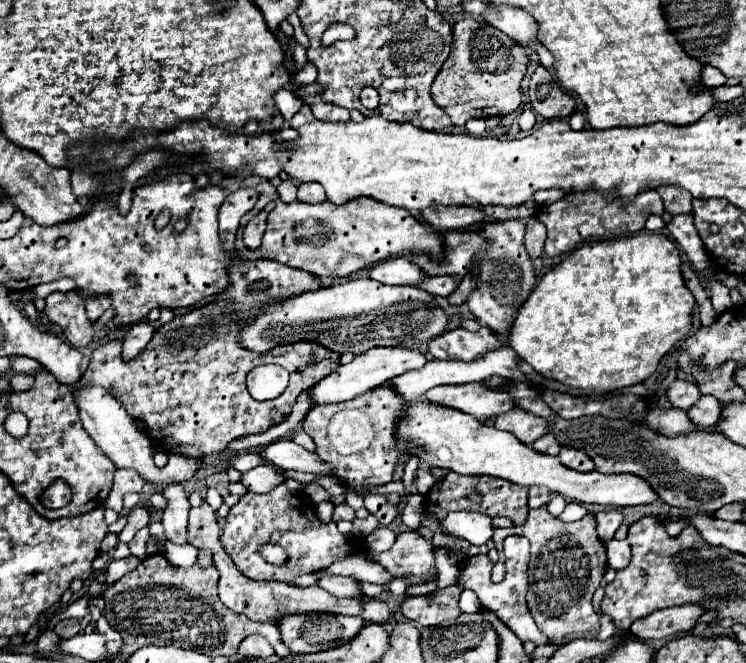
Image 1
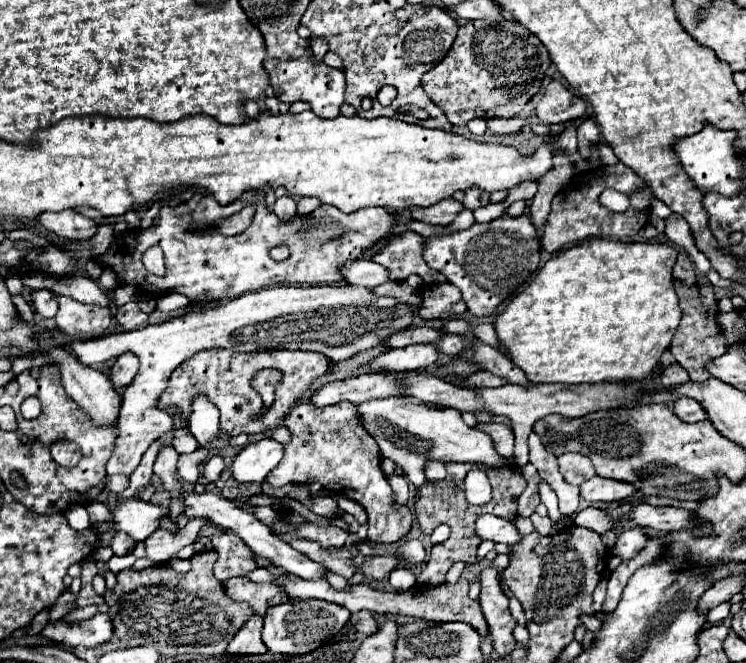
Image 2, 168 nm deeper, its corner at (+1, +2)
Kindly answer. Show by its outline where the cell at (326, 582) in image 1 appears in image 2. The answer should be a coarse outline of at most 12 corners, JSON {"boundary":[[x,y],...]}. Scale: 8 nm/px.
{"boundary":[[184,490],[184,514],[232,530],[290,574],[324,578],[254,514],[214,492]]}

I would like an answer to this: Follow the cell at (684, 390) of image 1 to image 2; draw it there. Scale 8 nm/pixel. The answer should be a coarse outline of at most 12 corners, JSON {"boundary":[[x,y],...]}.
{"boundary":[[678,362],[664,368],[660,380],[666,388],[688,382]]}

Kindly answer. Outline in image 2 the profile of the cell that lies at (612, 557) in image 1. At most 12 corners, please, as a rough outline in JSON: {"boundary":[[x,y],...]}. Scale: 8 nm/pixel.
{"boundary":[[642,528],[624,530],[614,556],[628,560],[650,540]]}

